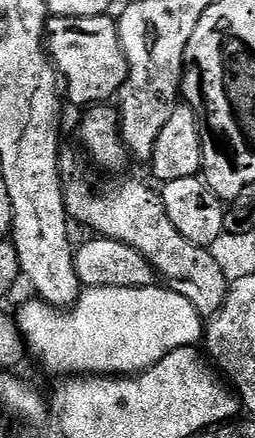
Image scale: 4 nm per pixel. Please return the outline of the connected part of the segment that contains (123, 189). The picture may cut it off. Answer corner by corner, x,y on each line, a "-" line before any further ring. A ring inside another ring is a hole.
80,149
61,151
61,182
65,185
65,207
70,219
87,229
93,230
94,235
110,238
116,242
127,244
135,248
152,264
154,270
167,283
168,289
174,290
179,296
191,300
191,304
202,316
215,316
223,308
223,304
229,295
231,282
219,268
219,263
212,256
209,248
191,244
184,236
177,231
175,224
167,216
167,208
163,208
163,200
156,189
144,186
141,182
121,182
118,186
97,186
97,178
91,171
85,170
87,158

